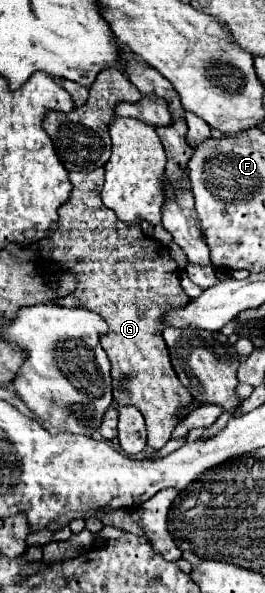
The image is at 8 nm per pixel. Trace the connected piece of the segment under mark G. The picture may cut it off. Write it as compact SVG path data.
M103 168L91 170L91 172L71 172L69 174L73 190L69 200L59 208L59 220L57 228L49 236L49 240L43 240L39 246L39 256L45 260L55 262L61 270L69 270L77 278L77 288L65 296L53 300L57 306L71 306L71 308L85 308L95 314L99 314L107 326L109 332L101 336L101 346L105 348L109 360L111 360L111 378L113 378L113 398L119 406L137 406L145 418L147 424L147 444L153 450L159 450L165 446L165 442L171 438L173 428L177 426L175 410L181 406L189 406L193 402L187 388L179 382L169 352L165 346L165 340L161 338L161 332L165 330L165 314L183 308L183 304L189 302L189 296L179 284L179 270L175 260L169 256L167 246L159 244L153 238L147 238L139 224L123 224L117 220L115 212L107 208L101 202L101 186L103 186Z

